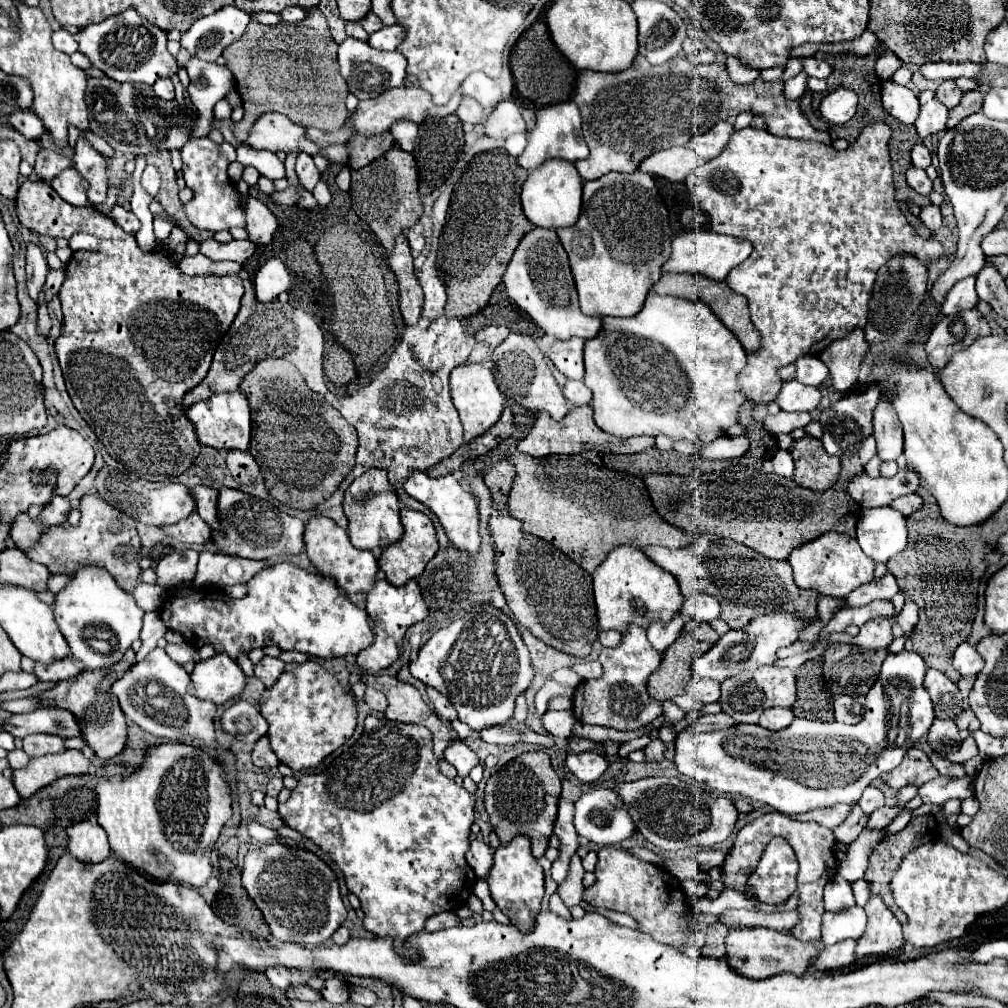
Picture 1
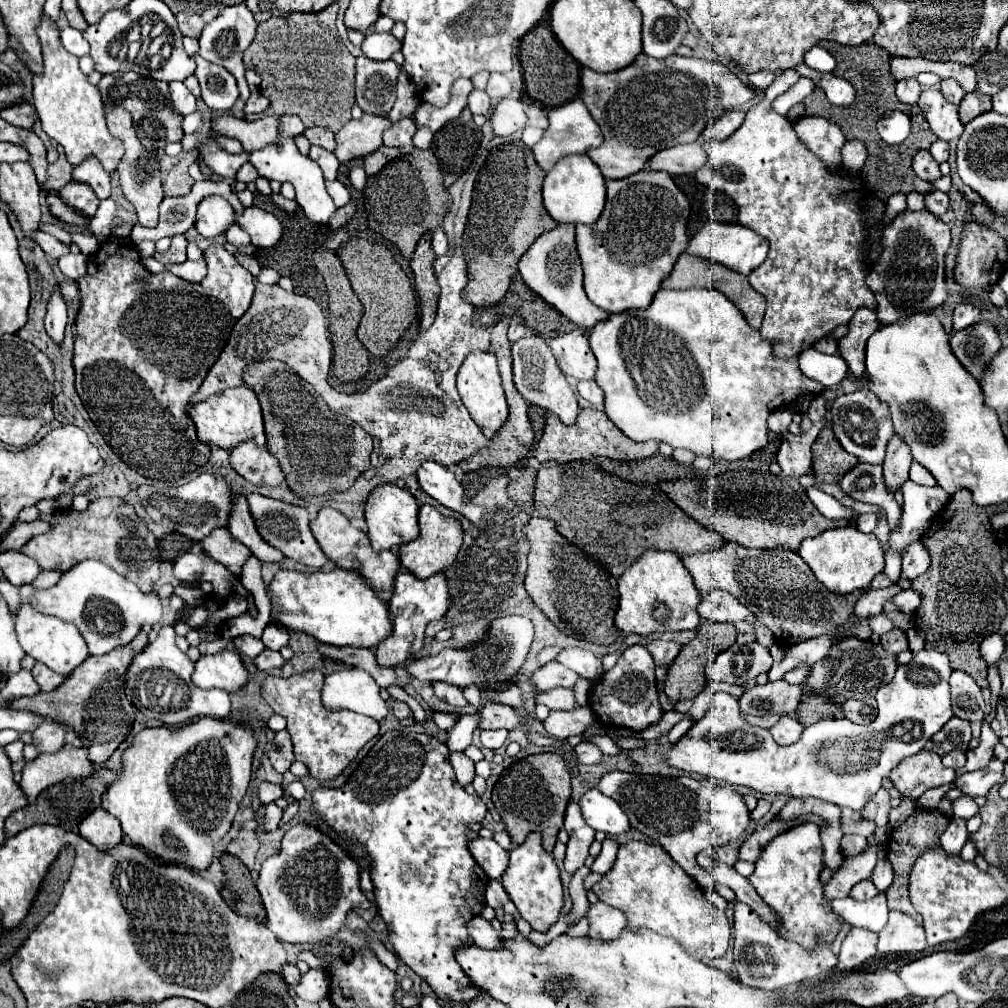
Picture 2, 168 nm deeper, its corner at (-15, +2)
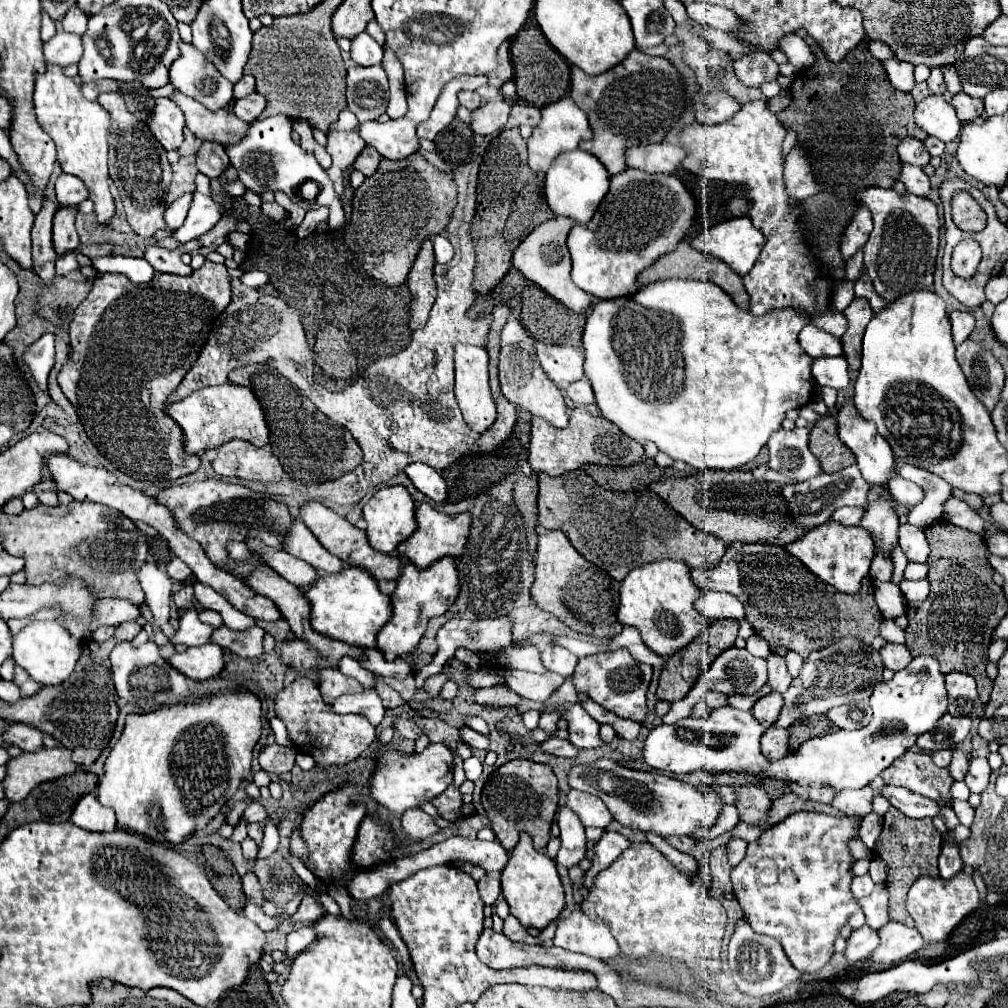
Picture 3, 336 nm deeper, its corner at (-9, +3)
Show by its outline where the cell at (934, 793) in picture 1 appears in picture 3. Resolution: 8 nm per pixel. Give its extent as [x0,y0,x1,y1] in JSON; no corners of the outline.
[964,758,990,794]

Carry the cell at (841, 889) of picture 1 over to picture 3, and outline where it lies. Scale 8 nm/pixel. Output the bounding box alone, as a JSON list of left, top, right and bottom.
[852,876,874,898]

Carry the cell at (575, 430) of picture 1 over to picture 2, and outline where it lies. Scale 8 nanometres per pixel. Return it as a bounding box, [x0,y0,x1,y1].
[532,407,658,463]

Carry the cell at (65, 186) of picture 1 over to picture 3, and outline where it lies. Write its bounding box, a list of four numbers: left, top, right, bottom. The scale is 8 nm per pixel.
[52,208,80,254]

